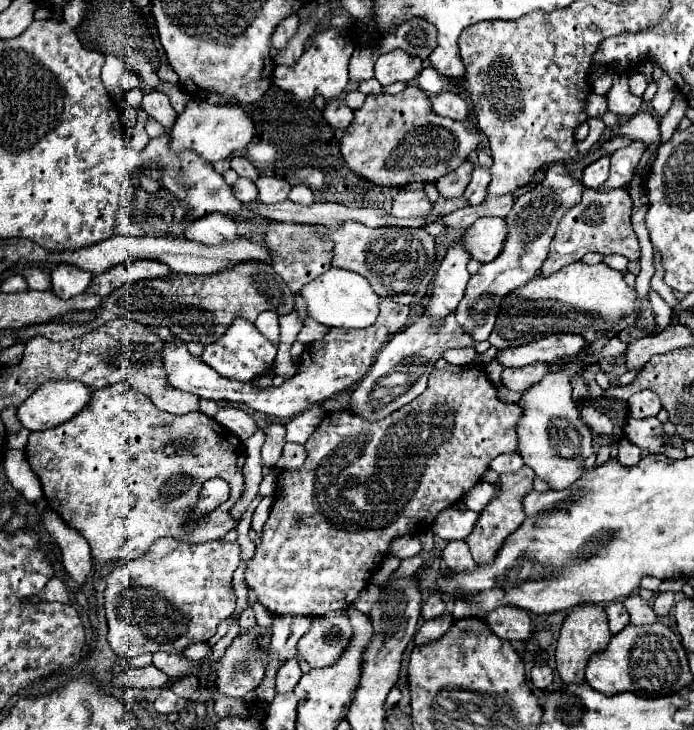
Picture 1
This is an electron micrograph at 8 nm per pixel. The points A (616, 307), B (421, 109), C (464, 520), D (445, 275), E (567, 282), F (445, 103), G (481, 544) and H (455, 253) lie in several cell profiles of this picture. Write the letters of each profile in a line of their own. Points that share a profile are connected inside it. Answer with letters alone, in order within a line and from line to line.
A E
B
C
D H
F
G

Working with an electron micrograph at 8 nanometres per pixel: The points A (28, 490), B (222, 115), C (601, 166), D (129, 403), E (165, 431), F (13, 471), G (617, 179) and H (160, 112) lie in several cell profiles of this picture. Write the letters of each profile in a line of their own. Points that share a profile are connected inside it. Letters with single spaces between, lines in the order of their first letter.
A F
B
C
D E
G
H

